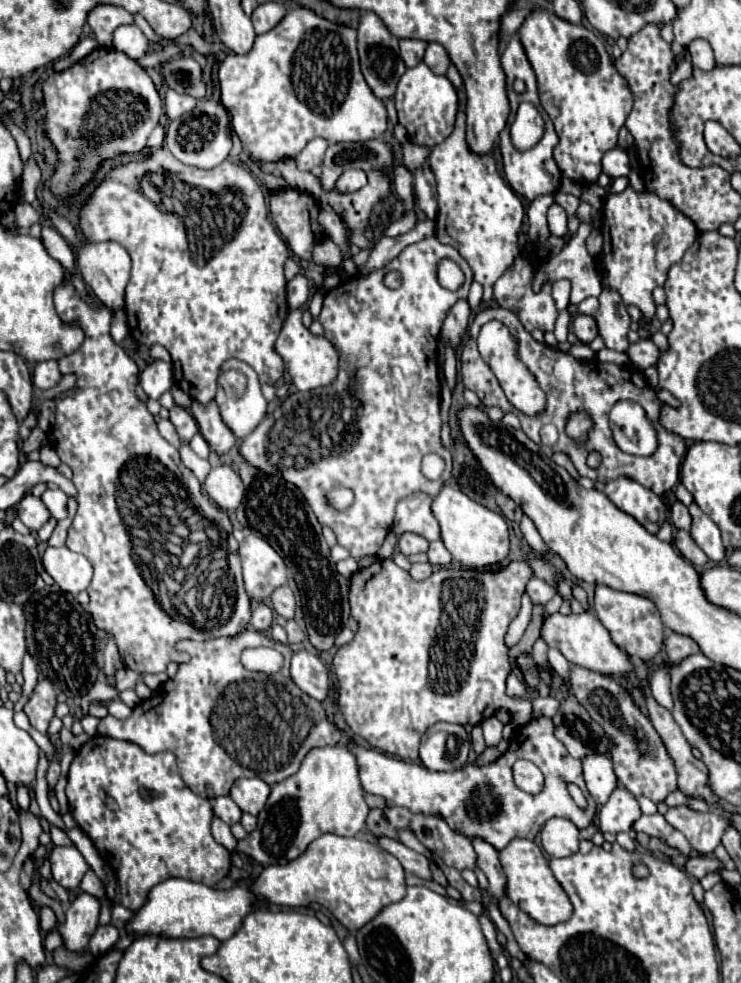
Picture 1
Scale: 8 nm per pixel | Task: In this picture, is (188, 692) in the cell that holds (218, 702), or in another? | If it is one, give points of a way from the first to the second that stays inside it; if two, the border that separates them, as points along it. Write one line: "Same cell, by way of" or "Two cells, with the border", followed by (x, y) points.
Same cell, by way of (203, 700)

